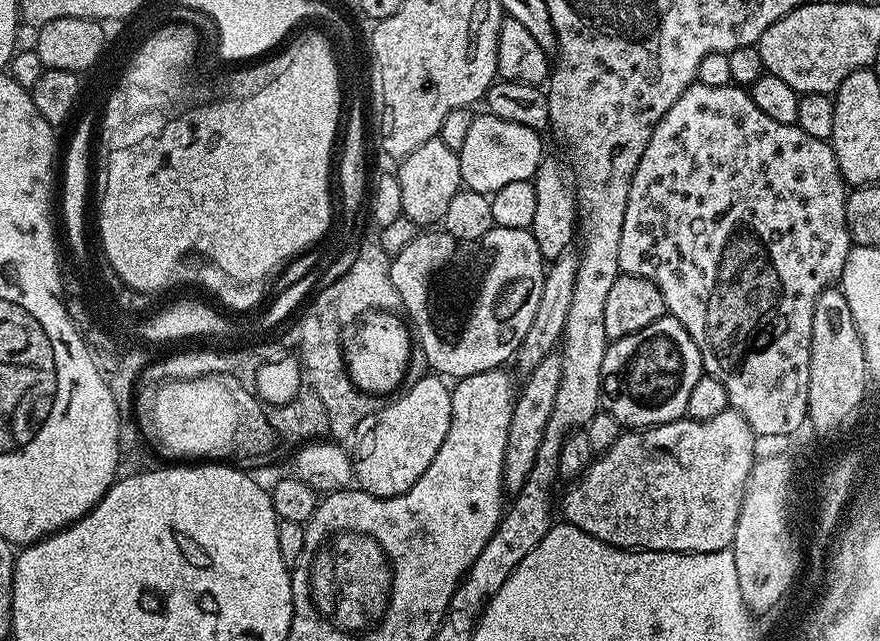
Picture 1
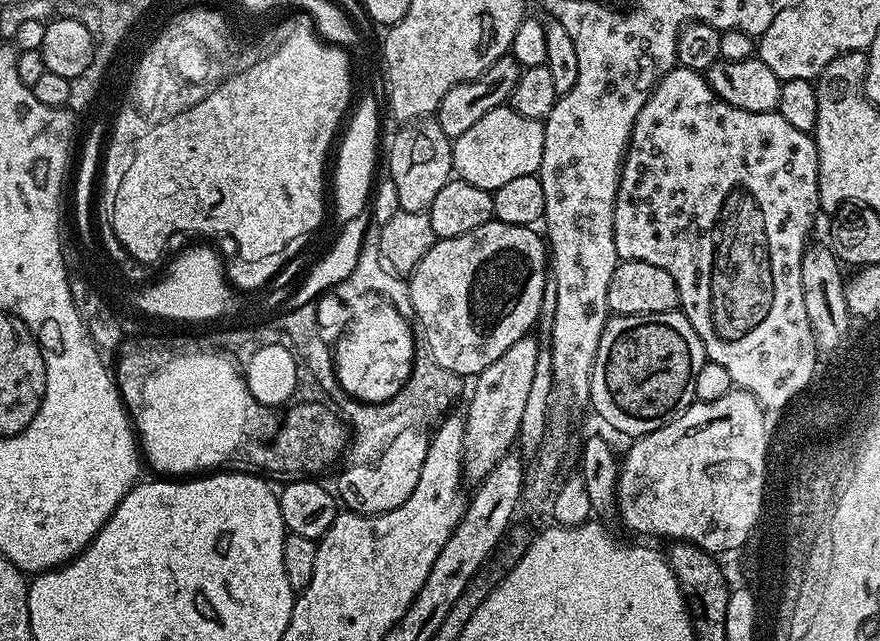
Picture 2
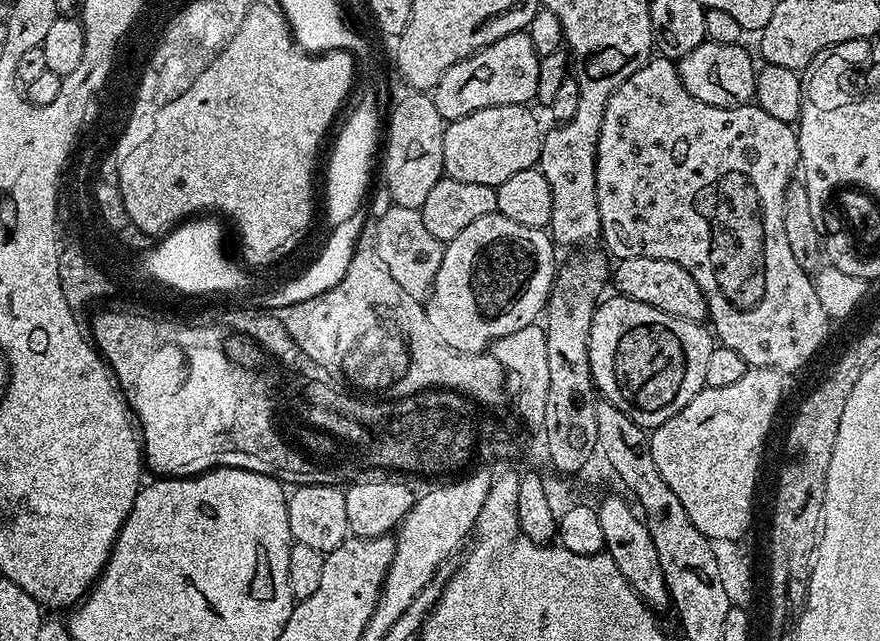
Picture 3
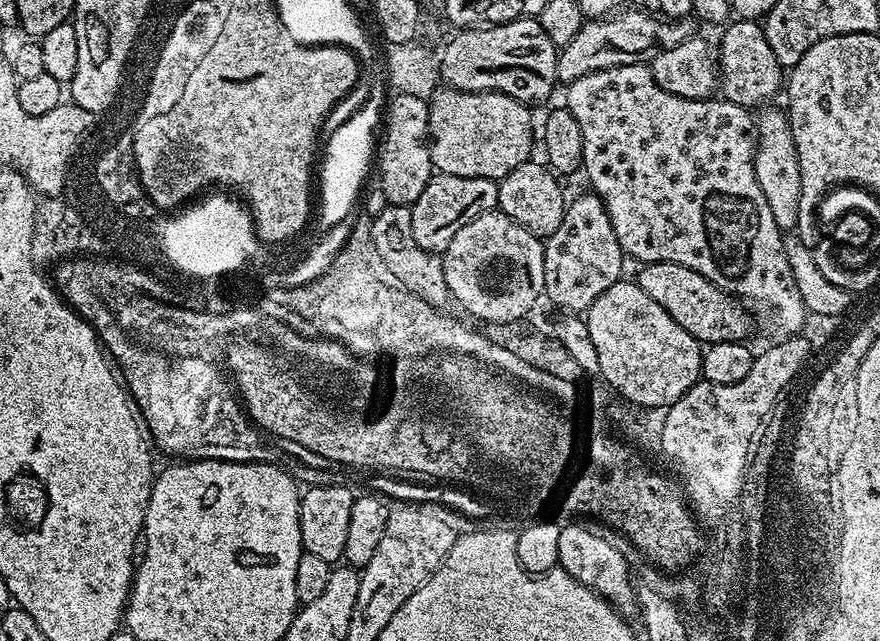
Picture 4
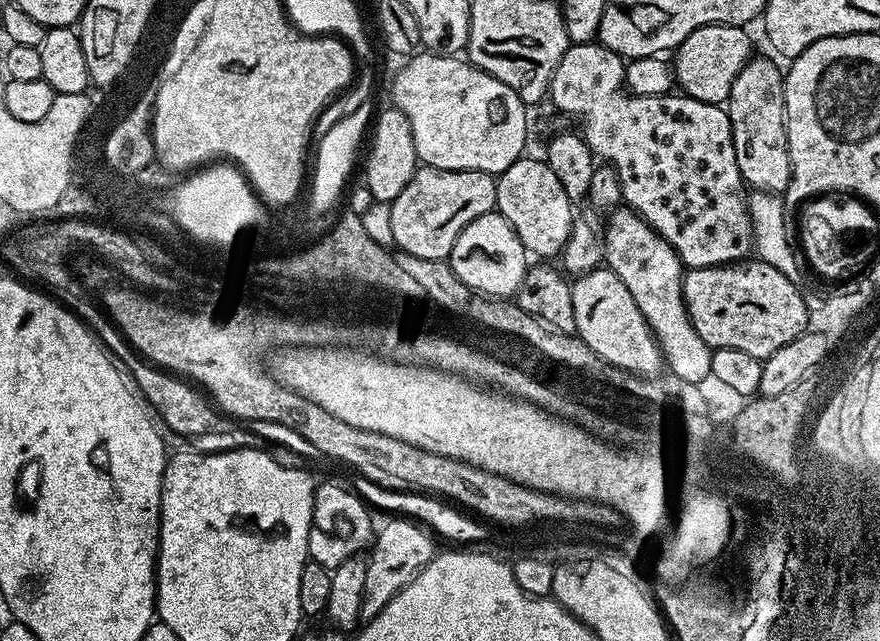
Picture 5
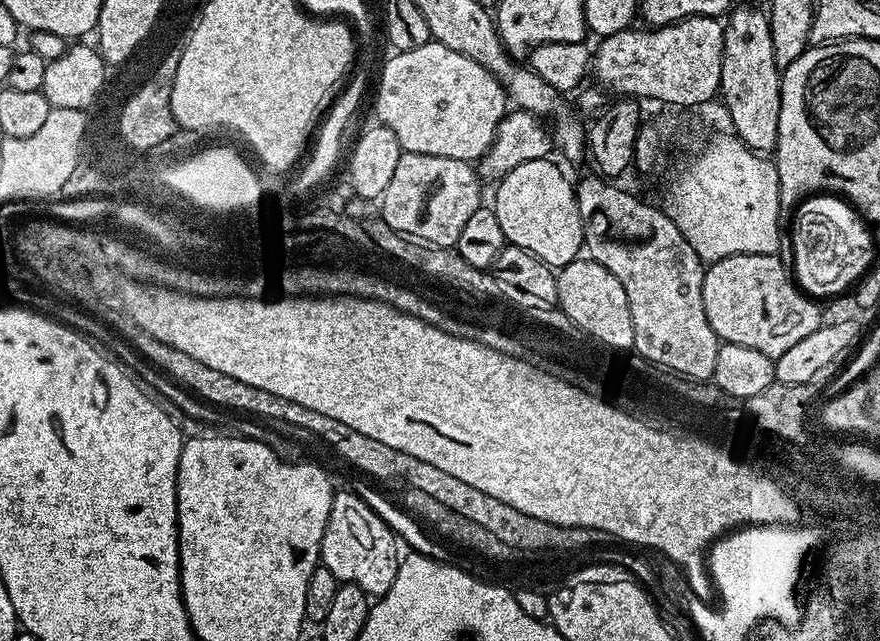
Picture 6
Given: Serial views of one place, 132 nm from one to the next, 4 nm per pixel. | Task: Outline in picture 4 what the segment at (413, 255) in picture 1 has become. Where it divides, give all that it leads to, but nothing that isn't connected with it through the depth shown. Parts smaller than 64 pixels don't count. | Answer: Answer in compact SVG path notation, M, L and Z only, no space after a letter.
M493 210L482 214L478 218L474 218L474 222L466 222L466 226L462 226L462 230L458 230L458 234L454 234L454 242L450 242L450 246L444 253L442 253L446 286L451 292L451 299L456 300L469 312L472 316L477 316L481 322L487 322L489 324L502 324L511 325L514 320L520 320L532 307L536 304L536 299L541 299L544 290L544 245L541 237L530 234L522 226L518 226L518 222L511 220L506 213Z

